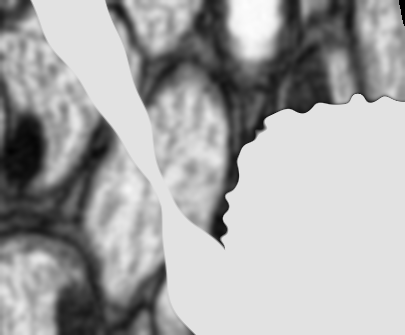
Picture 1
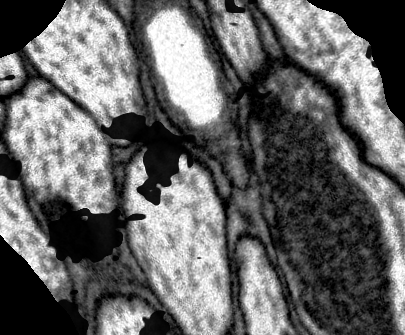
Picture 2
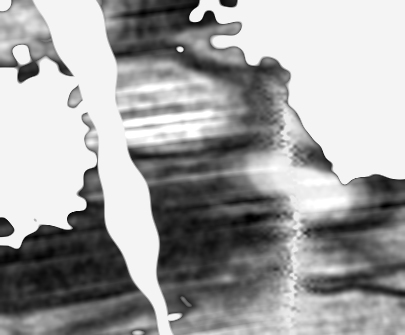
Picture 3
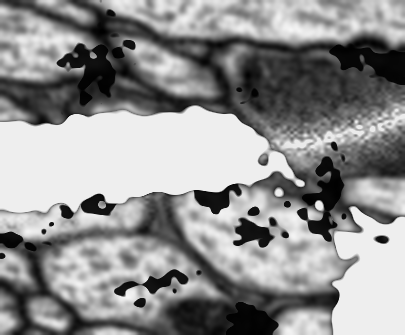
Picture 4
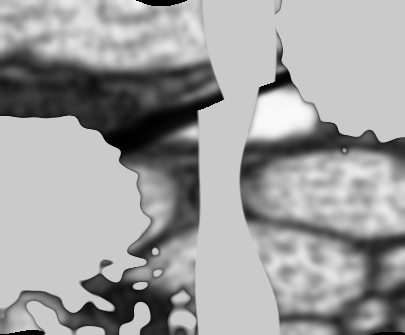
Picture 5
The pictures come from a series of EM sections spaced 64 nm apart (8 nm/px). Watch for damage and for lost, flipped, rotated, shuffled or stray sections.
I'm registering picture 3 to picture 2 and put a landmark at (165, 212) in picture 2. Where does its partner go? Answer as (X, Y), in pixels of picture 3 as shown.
(185, 105)

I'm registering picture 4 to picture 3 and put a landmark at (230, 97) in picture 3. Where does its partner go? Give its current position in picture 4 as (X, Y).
(170, 212)

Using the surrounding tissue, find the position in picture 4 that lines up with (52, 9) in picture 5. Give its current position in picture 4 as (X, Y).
(336, 0)

